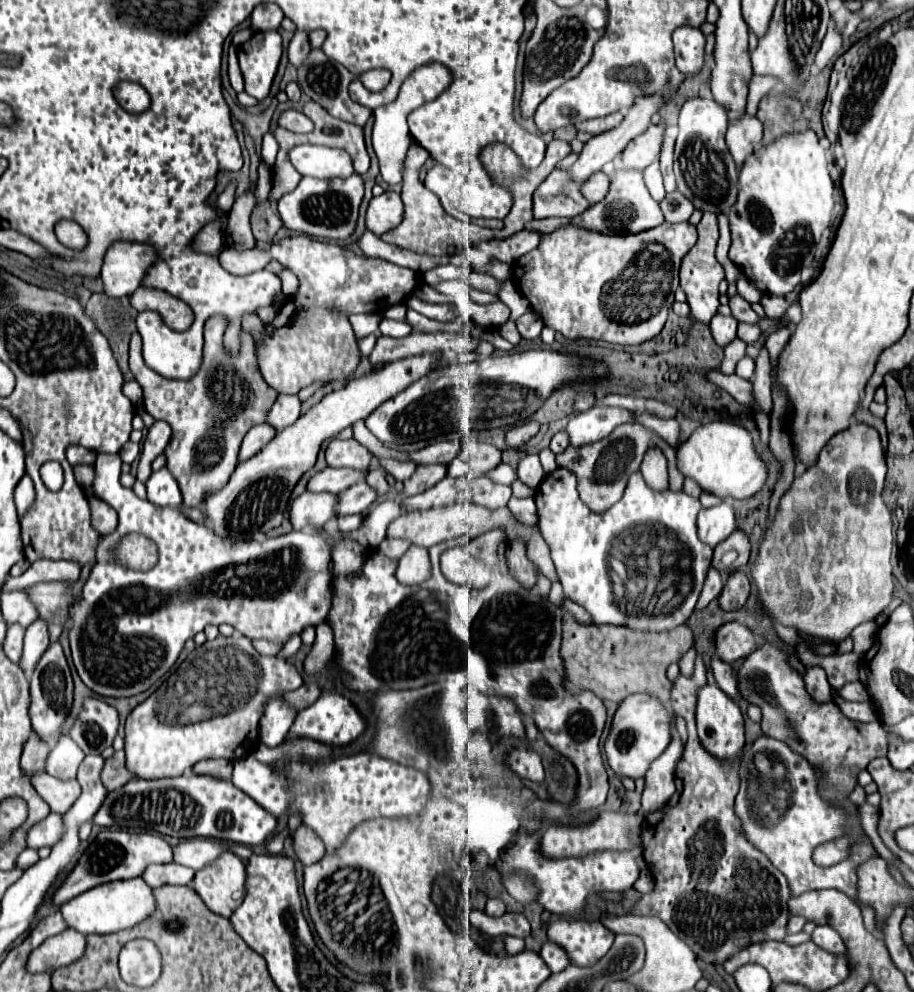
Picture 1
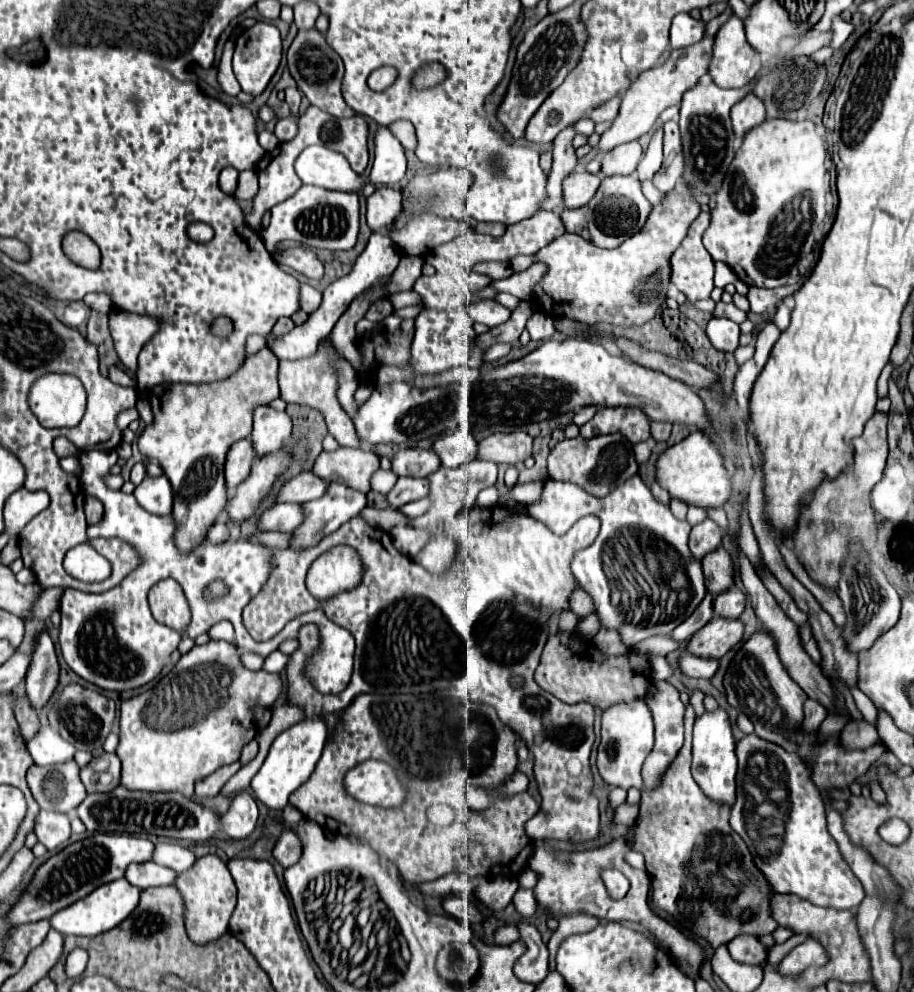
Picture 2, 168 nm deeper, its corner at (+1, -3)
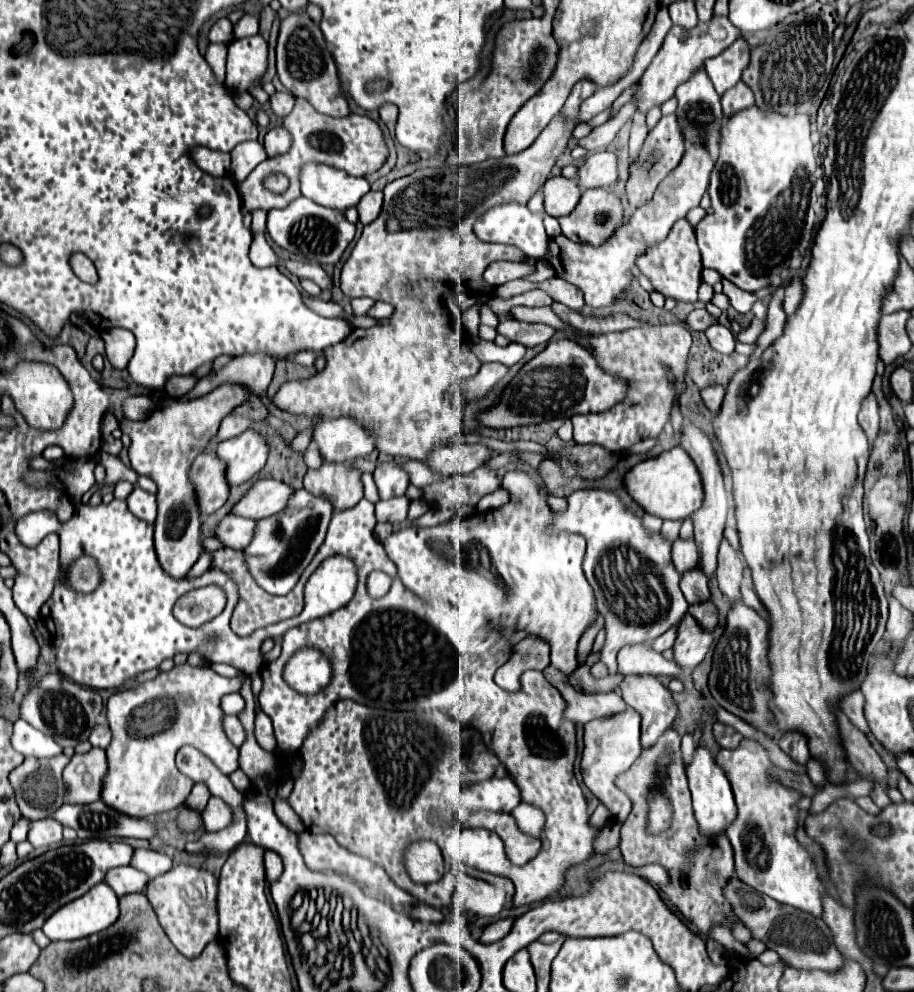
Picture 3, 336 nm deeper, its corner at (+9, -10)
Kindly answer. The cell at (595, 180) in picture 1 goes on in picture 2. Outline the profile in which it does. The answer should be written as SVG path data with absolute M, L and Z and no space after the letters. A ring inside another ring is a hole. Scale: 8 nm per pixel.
M572 173L564 181L564 203L570 209L586 205L600 187L600 177L592 173Z

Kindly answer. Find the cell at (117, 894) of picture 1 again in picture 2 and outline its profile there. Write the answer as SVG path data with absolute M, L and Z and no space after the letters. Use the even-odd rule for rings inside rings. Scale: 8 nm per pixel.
M118 879L118 881L106 883L106 885L100 885L84 899L76 901L70 907L52 915L50 925L62 935L88 935L88 937L92 937L98 933L106 933L106 931L118 927L118 923L122 923L138 907L140 893L142 893L142 889L130 885L126 879Z

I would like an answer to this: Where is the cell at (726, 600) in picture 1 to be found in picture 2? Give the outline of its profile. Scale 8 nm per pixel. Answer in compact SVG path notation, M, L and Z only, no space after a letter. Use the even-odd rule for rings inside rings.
M730 587L726 593L722 593L714 599L714 611L720 617L738 619L742 615L744 607L746 607L746 595L738 587Z

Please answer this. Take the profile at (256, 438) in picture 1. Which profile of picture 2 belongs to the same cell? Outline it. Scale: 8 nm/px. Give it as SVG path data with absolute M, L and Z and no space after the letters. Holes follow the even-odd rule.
M248 439L236 441L236 445L230 447L226 457L226 469L224 469L228 493L234 493L234 487L248 477L250 465L254 459L256 459L256 453L254 453L254 447L250 447Z

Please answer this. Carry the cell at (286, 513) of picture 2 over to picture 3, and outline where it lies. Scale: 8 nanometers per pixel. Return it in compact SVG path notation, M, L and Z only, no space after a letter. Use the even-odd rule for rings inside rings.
M224 516L220 520L220 524L216 526L216 538L220 540L222 546L226 548L234 548L234 550L242 550L254 534L254 520L248 518L240 518L240 516Z

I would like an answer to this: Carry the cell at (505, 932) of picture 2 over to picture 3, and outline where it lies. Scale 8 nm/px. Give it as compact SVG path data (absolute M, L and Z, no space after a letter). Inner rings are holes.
M504 918L504 920L496 920L496 922L488 924L488 926L484 928L484 932L482 932L480 942L484 942L484 944L498 942L500 938L504 938L504 936L510 932L512 924L514 924L514 920L512 920L512 918Z

